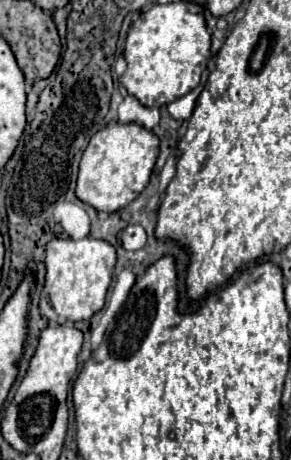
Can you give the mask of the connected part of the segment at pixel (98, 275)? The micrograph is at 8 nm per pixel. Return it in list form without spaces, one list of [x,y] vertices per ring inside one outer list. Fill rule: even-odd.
[[[86,236],[82,240],[52,238],[46,246],[46,282],[40,296],[40,314],[50,324],[60,324],[60,316],[70,322],[88,320],[102,310],[116,266],[116,250],[104,240]]]

